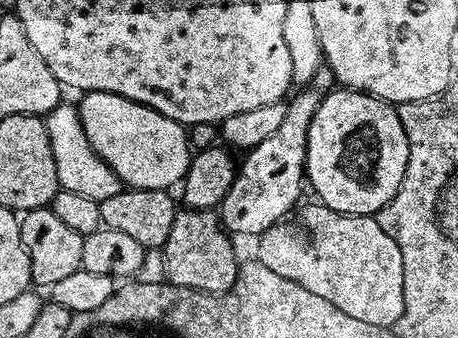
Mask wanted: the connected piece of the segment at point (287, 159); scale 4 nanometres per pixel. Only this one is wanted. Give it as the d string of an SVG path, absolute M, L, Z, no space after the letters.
M326 65L321 66L303 86L307 87L301 88L299 92L296 90L286 100L287 108L281 126L244 154L247 156L238 164L229 191L218 205L219 220L232 236L264 235L273 225L284 222L295 206L300 206L299 198L303 195L303 187L305 191L307 174L309 125L323 98L336 86L335 74Z

